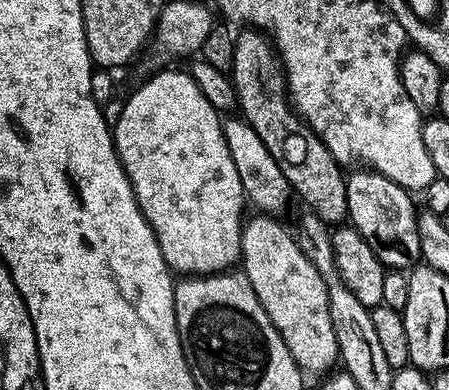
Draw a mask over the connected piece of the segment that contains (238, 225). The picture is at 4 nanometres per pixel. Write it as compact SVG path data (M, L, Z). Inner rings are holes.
M188 71L157 72L146 84L139 85L129 98L127 97L117 124L112 125L111 128L113 142L117 146L117 154L121 158L121 165L125 167L127 178L131 182L137 204L140 205L141 212L148 218L149 225L153 227L153 233L159 242L159 248L163 250L163 258L167 262L167 266L177 274L210 276L214 272L232 269L241 259L241 229L243 227L241 211L247 208L247 201L243 182L239 182L239 174L235 171L235 162L231 158L231 150L227 150L227 142L221 129L222 123L222 113L218 112L215 106L211 106L211 102L207 102L207 98L203 98L203 90L199 90L192 74Z

